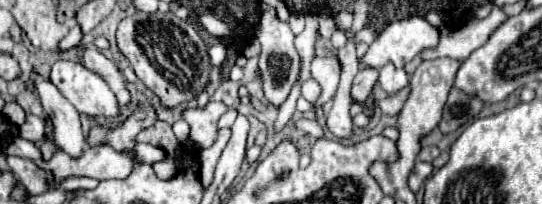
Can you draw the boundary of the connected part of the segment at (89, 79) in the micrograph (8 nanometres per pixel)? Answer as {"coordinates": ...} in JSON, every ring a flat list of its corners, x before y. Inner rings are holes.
{"coordinates":[[58,60,50,74,52,84,70,100,70,104,92,116,118,116,120,106,110,86,80,62]]}

